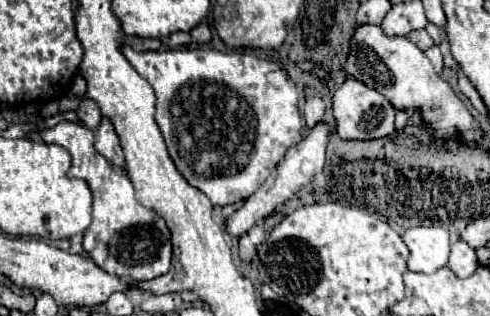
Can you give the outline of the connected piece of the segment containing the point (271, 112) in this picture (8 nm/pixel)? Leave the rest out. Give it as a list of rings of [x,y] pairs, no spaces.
[[[123,41],[121,53],[155,89],[155,119],[177,169],[193,187],[201,189],[213,205],[229,205],[249,199],[283,159],[287,149],[297,145],[303,137],[303,117],[299,113],[295,83],[287,79],[279,65],[257,59],[253,52],[219,53],[202,47],[137,53],[127,41]]]

